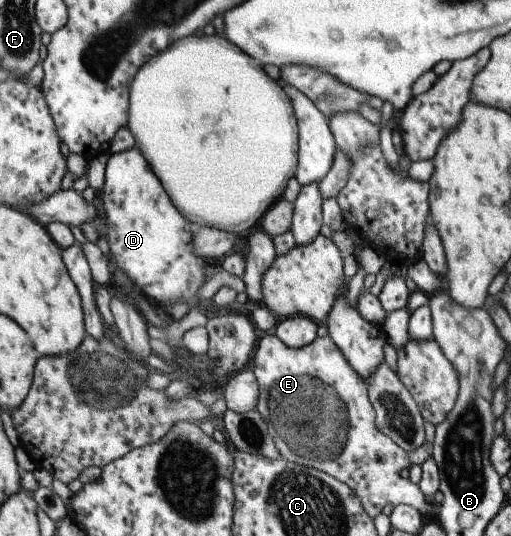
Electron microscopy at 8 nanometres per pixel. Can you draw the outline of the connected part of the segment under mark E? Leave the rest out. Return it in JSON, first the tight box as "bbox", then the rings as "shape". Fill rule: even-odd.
{"bbox":[252,335,437,520],"shape":[[[264,335],[258,341],[252,357],[252,373],[258,386],[255,409],[266,423],[265,429],[272,437],[276,451],[280,453],[280,458],[300,466],[316,468],[347,485],[358,497],[368,517],[382,514],[382,507],[390,502],[409,505],[419,511],[425,520],[433,519],[437,505],[432,505],[420,493],[418,484],[400,477],[399,472],[410,467],[408,453],[376,429],[375,413],[367,396],[365,380],[356,375],[356,371],[346,363],[348,359],[342,355],[344,353],[340,353],[328,335],[316,337],[312,343],[298,349],[286,347],[276,335]]]}

